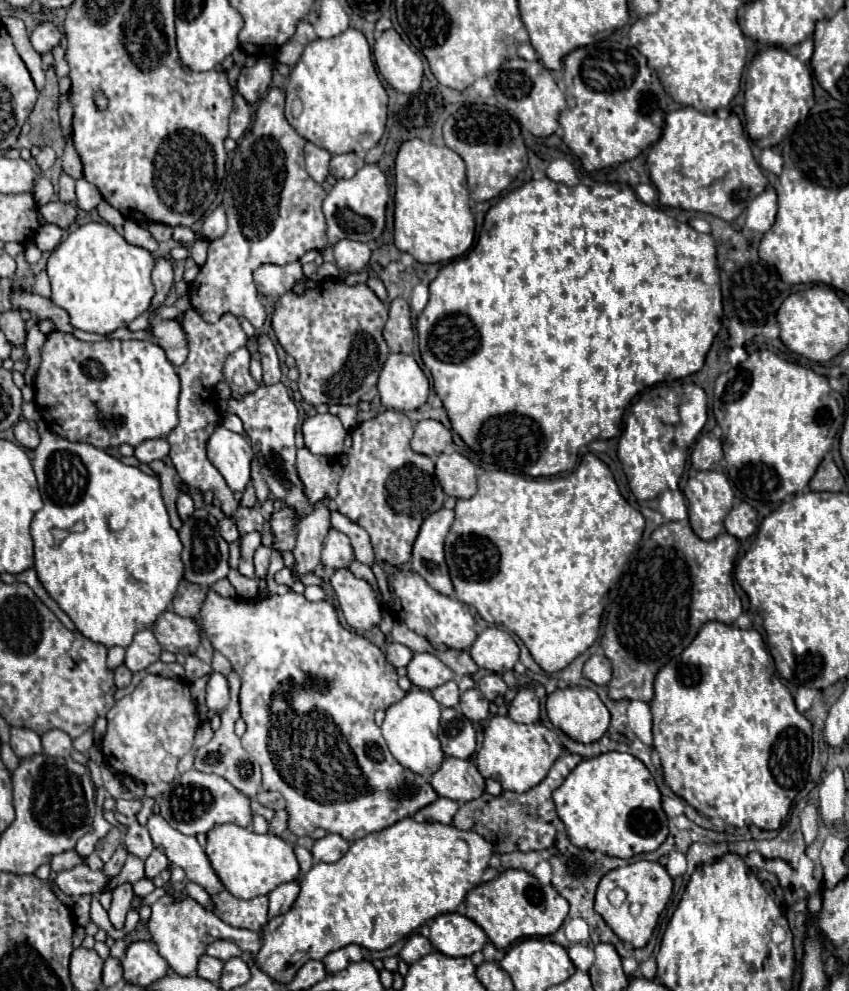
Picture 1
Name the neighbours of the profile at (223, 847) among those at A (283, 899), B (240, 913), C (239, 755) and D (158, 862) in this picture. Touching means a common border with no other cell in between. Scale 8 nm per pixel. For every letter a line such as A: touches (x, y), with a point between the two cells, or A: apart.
A: touches (283, 883)
B: touches (242, 898)
C: apart
D: apart

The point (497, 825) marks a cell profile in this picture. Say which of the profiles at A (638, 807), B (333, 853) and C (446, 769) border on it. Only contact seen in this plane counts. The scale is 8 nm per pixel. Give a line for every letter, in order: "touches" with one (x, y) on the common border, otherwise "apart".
A: touches (557, 788)
B: apart
C: touches (473, 799)

